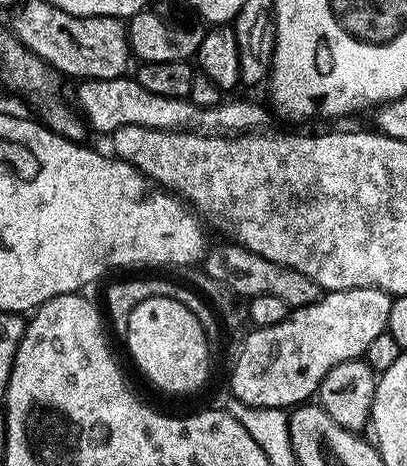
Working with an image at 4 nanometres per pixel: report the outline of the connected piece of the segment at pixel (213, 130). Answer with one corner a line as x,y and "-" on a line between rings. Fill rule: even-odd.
125,76
122,78
111,78
110,80
94,80
93,78
81,81
79,83
80,86
76,90
76,102
74,98
74,106
77,111
82,115
85,123
89,127
92,126
96,130
101,130
102,133
104,133
104,136
111,135
113,130
117,130
118,128
122,128
123,126
145,126
146,128
158,128
159,130
191,130
198,134
226,134
226,135
233,135
233,134
246,134
249,132
260,132
265,129
264,126
268,122
268,110
269,107
265,105
263,106
260,102
251,102
250,99
244,98
236,98
233,100
233,102
228,102
228,100
222,100
218,103
216,106
195,106
193,102
188,101
187,98
171,98
170,96
154,96
154,92
146,92
146,88
142,88
142,84
138,84
136,82
135,77
132,76

